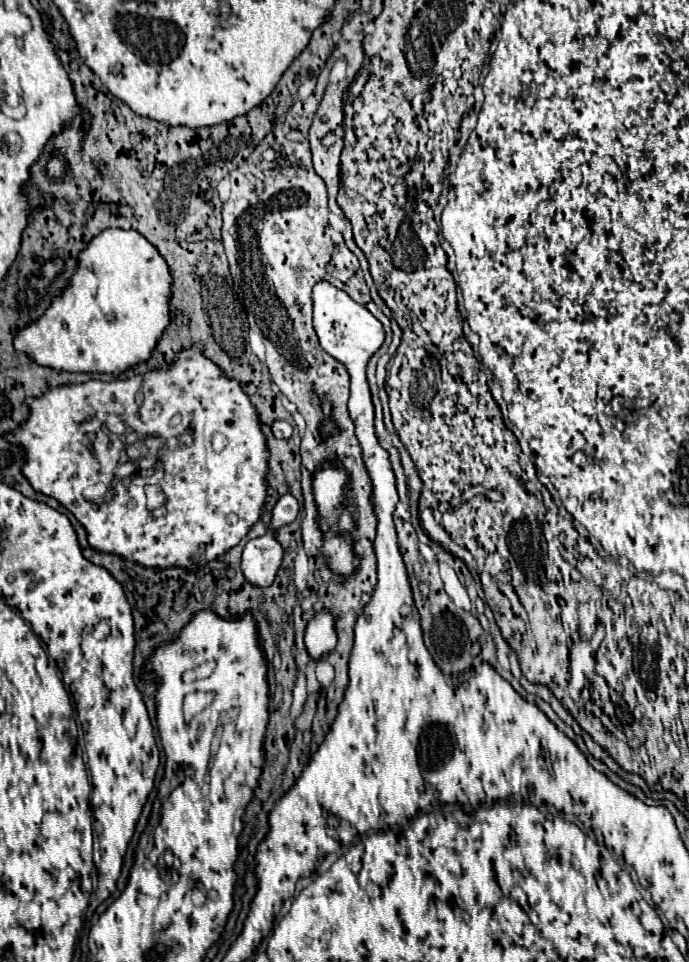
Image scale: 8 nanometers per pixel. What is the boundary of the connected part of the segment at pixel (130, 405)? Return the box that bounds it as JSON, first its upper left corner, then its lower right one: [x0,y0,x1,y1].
[7,344,269,570]

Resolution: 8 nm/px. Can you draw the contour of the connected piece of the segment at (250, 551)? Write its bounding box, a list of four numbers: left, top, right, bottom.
[243,540,283,586]

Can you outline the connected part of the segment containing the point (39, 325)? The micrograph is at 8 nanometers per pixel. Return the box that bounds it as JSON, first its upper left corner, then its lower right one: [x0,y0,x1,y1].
[13,228,171,376]

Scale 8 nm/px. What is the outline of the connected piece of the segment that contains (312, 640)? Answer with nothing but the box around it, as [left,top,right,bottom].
[305,608,337,660]

